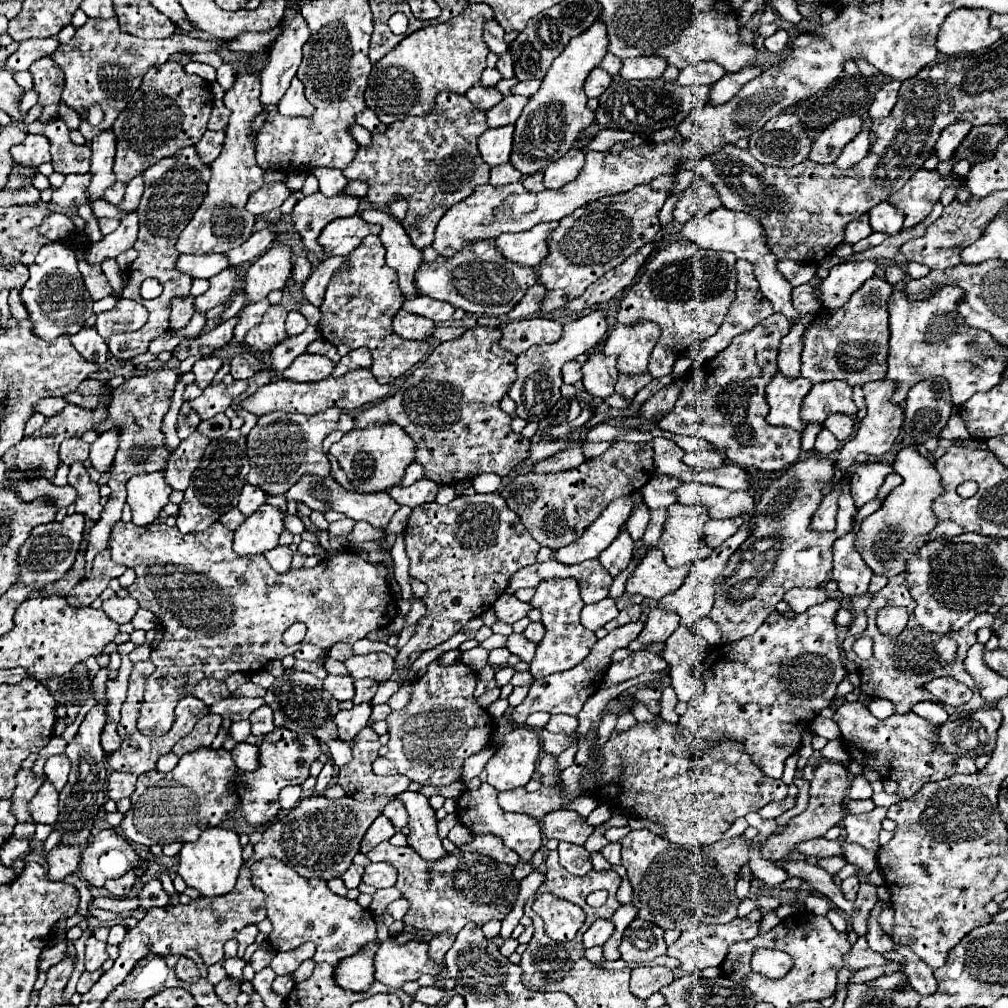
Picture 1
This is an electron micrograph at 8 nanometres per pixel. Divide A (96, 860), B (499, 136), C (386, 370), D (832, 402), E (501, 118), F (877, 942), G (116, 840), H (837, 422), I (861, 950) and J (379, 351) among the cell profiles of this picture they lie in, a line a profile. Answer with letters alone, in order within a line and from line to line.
A G
B
C J
D
E
F
H
I

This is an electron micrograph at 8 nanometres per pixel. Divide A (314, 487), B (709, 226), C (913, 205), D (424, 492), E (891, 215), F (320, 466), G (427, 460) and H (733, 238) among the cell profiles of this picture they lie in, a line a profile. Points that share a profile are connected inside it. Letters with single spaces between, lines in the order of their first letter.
A
B H
C
D
E
F
G

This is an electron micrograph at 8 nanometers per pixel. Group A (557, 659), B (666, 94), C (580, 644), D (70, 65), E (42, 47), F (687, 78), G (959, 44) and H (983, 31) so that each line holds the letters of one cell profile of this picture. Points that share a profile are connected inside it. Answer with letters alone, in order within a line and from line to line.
A C
B
D
E
F
G H

